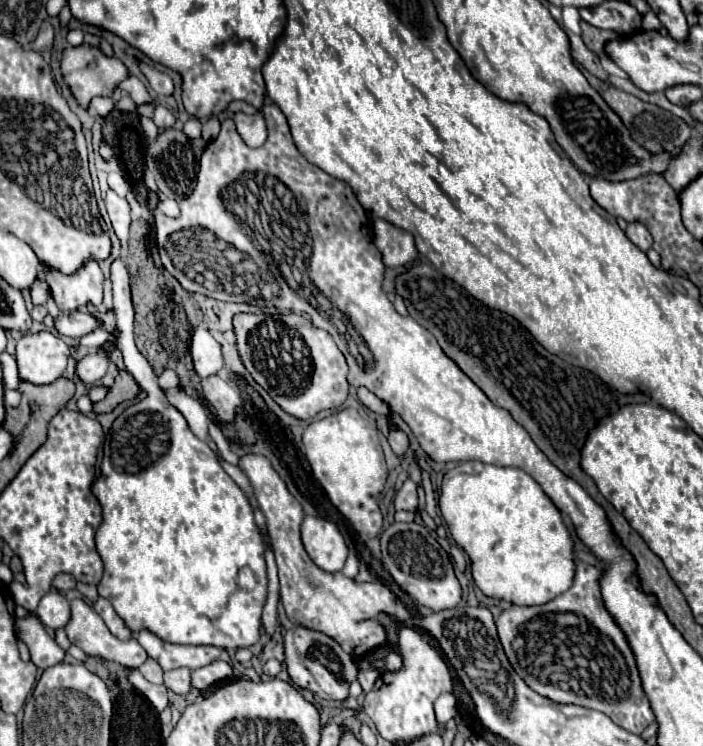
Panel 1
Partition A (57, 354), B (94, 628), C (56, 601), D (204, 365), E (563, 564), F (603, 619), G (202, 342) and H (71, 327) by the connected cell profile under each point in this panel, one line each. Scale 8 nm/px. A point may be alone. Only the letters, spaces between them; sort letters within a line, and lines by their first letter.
A
B
C
D G
E
F
H

